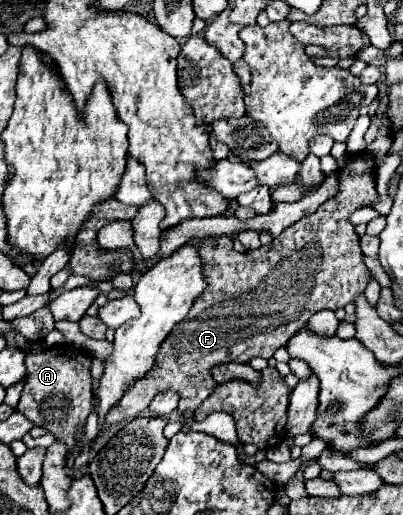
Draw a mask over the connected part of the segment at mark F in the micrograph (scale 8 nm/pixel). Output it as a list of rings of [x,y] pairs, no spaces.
[[[350,154],[346,166],[338,170],[336,196],[258,250],[246,250],[240,254],[232,248],[232,240],[228,236],[208,238],[200,248],[208,288],[194,302],[186,320],[182,320],[162,342],[154,368],[126,390],[118,408],[110,410],[106,426],[122,420],[134,420],[158,392],[174,390],[180,396],[178,412],[182,414],[184,426],[193,431],[208,432],[222,442],[232,442],[238,448],[242,462],[256,464],[252,456],[244,456],[236,438],[235,421],[230,414],[215,412],[201,422],[196,422],[192,414],[196,404],[208,398],[216,388],[212,378],[214,366],[228,362],[248,364],[256,356],[268,360],[280,346],[286,346],[286,342],[314,312],[324,308],[344,308],[354,300],[354,296],[358,296],[358,292],[364,292],[370,282],[370,270],[364,264],[360,238],[354,232],[350,214],[380,200],[376,192],[374,166],[372,154]]]

